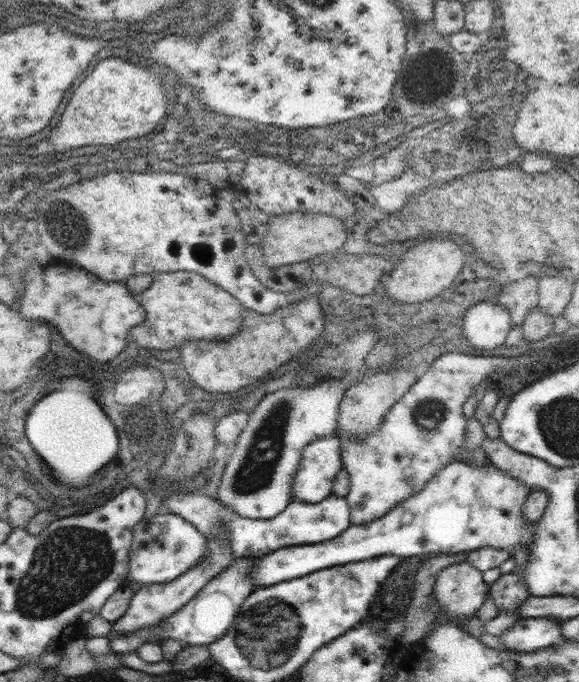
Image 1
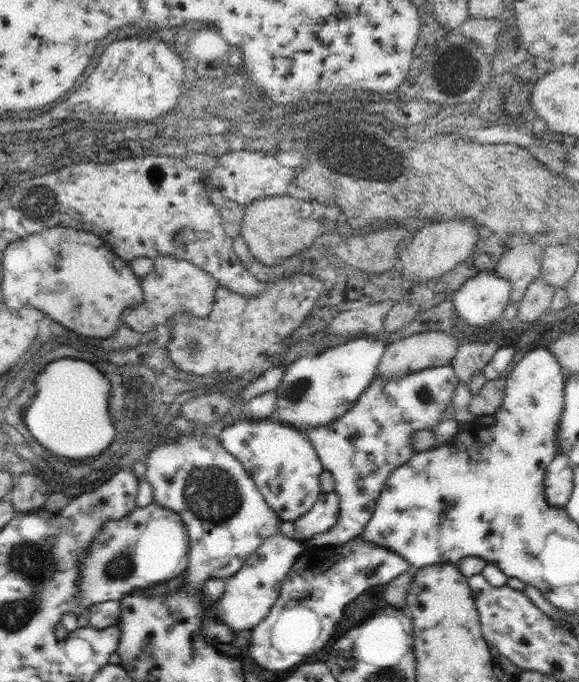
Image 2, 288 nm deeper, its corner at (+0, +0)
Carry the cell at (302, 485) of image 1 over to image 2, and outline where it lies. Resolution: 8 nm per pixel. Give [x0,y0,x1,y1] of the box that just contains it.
[219,418,325,522]

